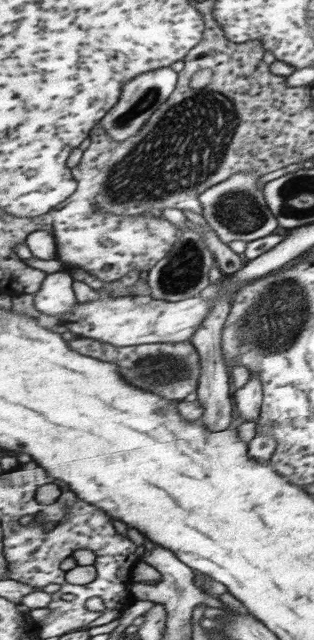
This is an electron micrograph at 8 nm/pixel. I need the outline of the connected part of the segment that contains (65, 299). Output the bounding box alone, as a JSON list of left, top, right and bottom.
[34,271,77,315]

